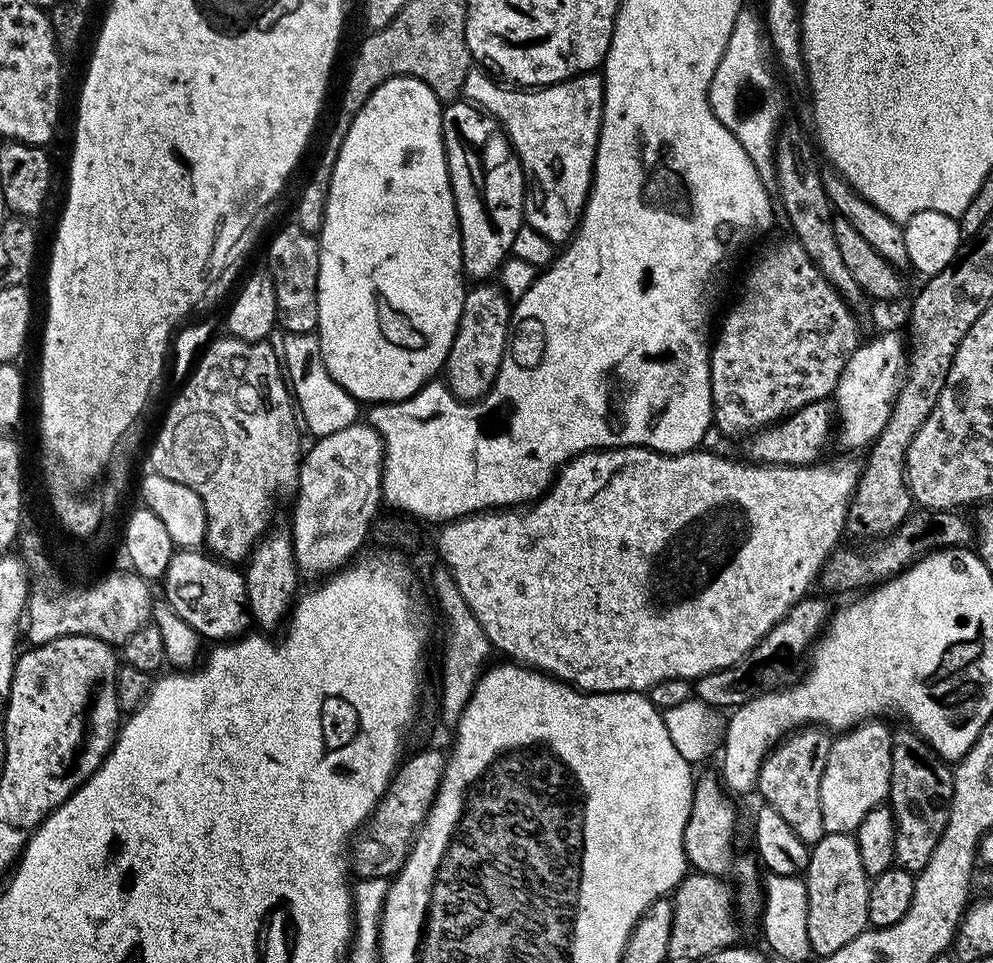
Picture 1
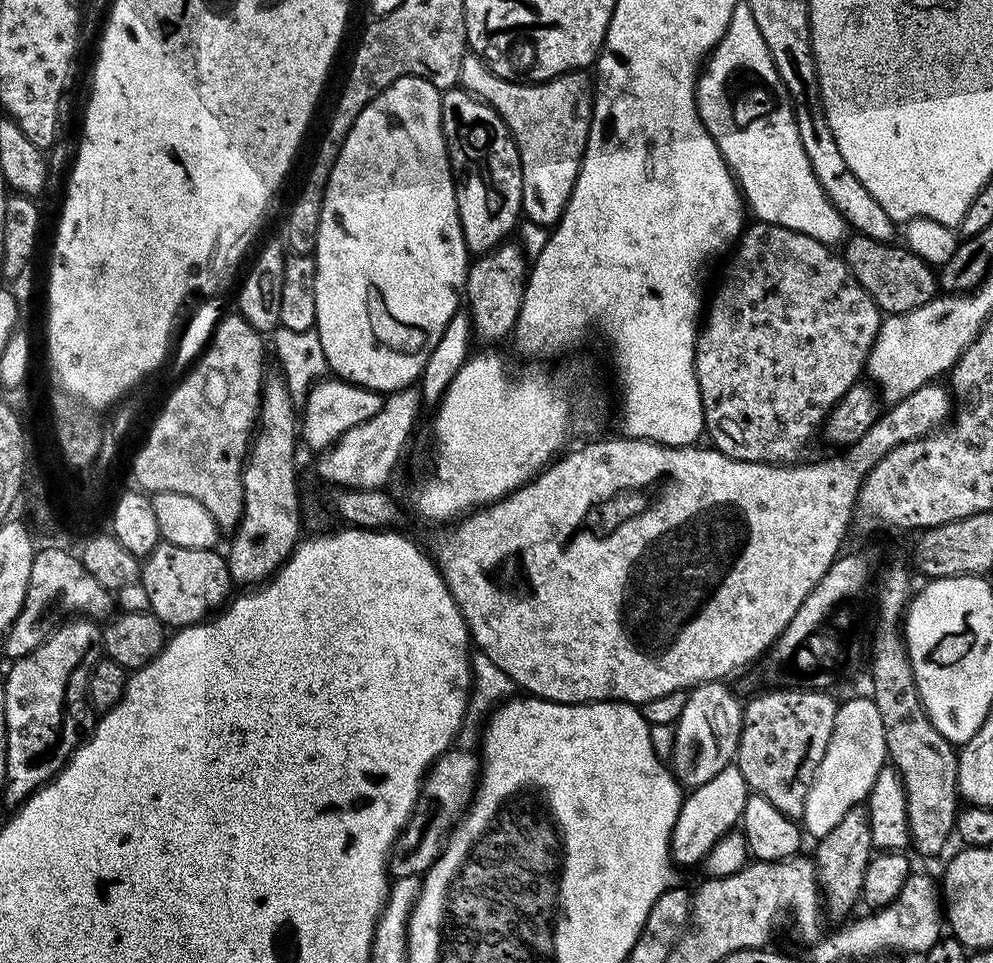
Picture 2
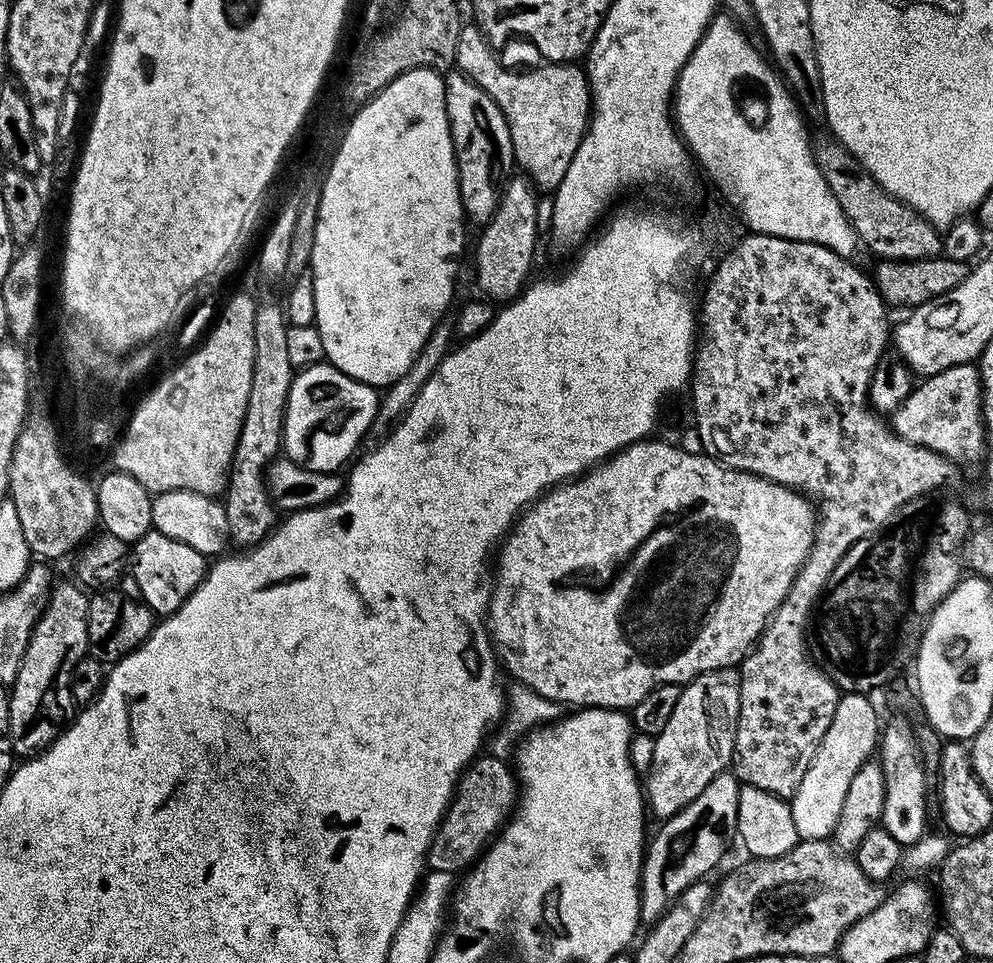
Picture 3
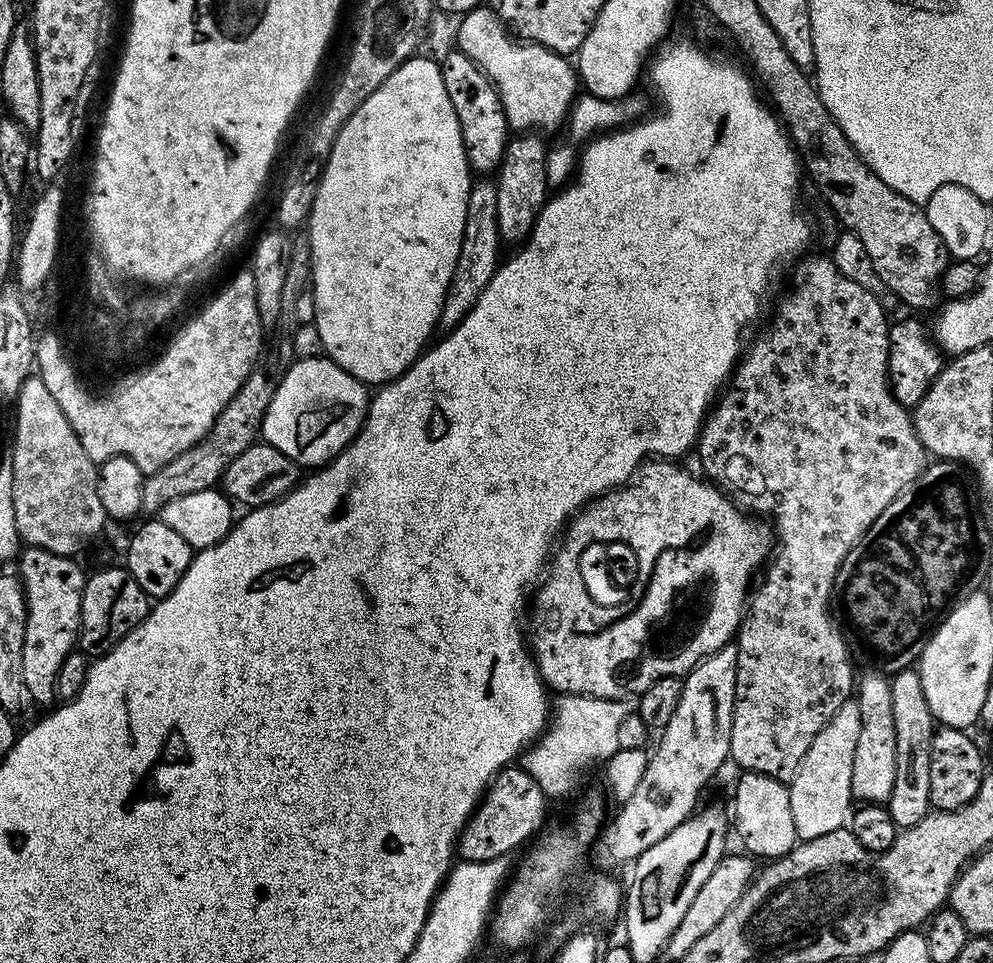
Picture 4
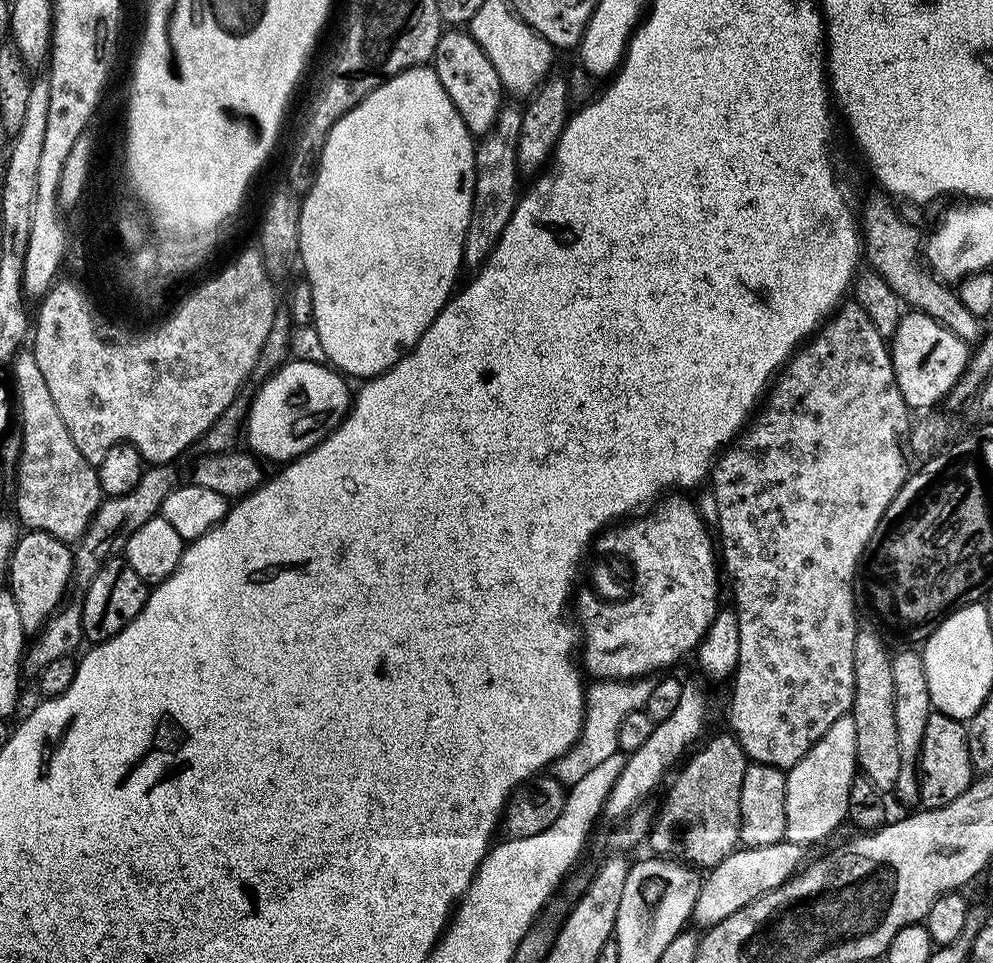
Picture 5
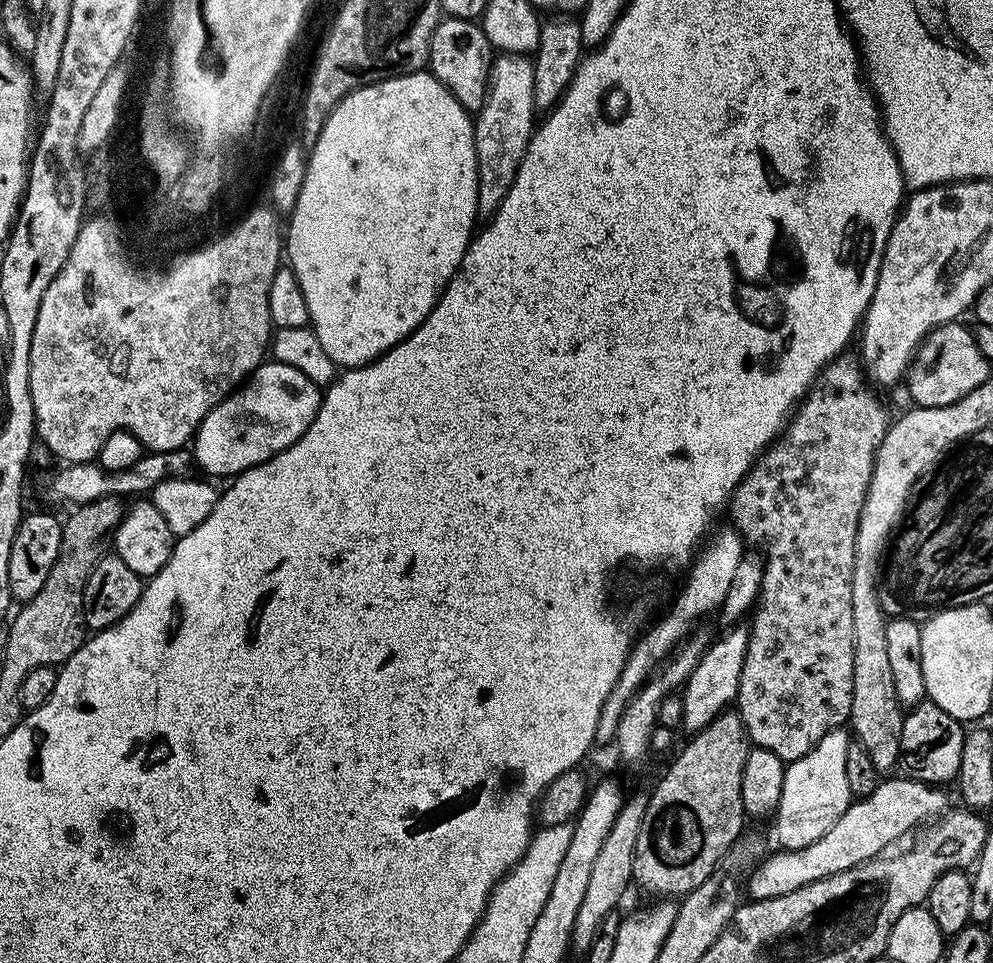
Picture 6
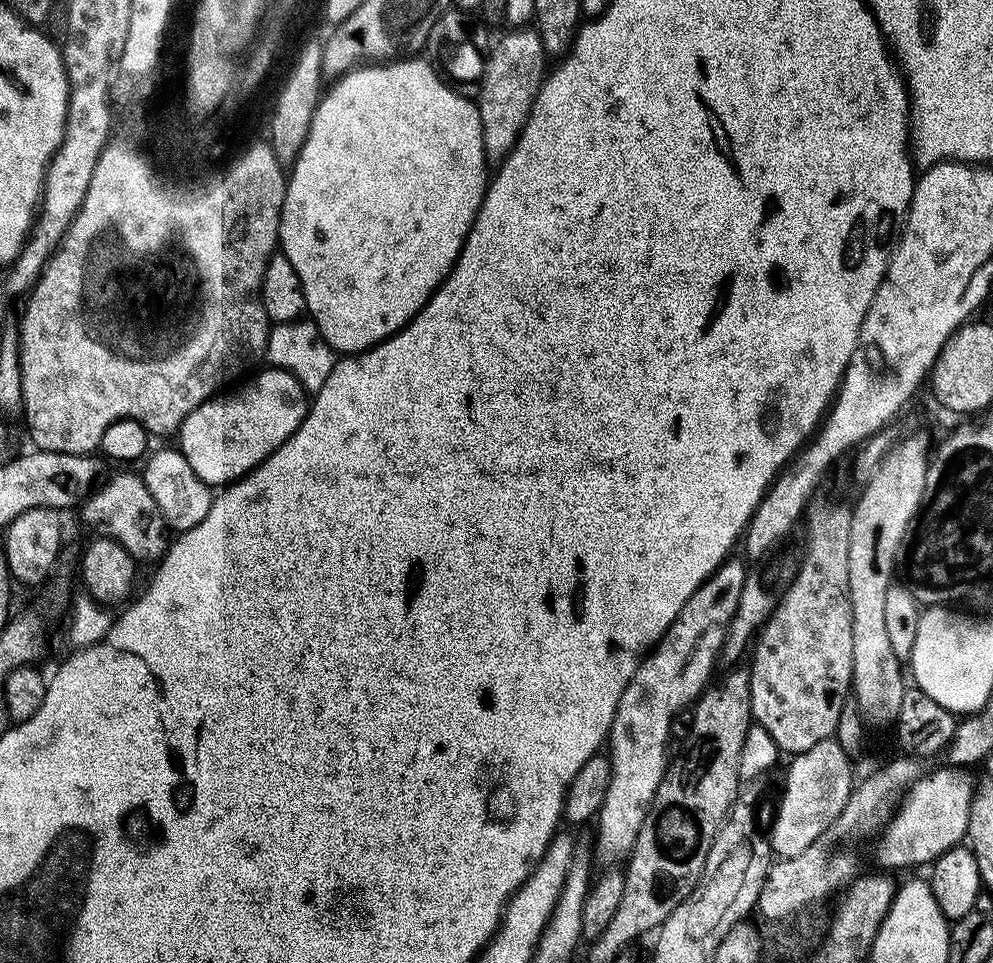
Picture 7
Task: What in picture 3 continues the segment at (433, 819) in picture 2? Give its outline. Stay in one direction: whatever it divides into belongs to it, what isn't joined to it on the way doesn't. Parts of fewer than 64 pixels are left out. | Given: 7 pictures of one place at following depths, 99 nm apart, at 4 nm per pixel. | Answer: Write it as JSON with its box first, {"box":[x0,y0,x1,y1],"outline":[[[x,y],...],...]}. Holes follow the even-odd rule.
{"box":[426,754,518,873],"outline":[[[489,754],[477,755],[456,782],[452,803],[432,836],[426,857],[427,867],[433,872],[463,873],[504,827],[517,799],[518,781],[509,761]]]}

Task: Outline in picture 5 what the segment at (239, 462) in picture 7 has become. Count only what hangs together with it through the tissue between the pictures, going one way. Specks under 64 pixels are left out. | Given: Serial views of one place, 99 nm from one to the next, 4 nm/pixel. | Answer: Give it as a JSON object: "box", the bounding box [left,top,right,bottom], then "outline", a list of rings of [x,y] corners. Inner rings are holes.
{"box":[246,358,350,462],"outline":[[[295,358],[289,359],[288,363],[284,364],[278,371],[276,371],[276,373],[274,373],[274,375],[269,376],[267,380],[263,381],[263,383],[261,383],[259,385],[260,389],[257,390],[256,397],[253,398],[252,404],[251,404],[251,400],[250,400],[250,407],[247,409],[247,412],[246,412],[246,440],[247,440],[247,436],[248,436],[248,444],[249,444],[249,445],[247,444],[247,447],[249,449],[251,449],[251,451],[253,453],[255,453],[255,455],[263,458],[265,461],[280,460],[279,462],[287,462],[295,457],[301,456],[302,454],[306,454],[307,452],[309,452],[309,450],[312,449],[313,446],[315,446],[315,444],[319,444],[320,441],[323,440],[324,437],[327,436],[329,432],[333,432],[334,429],[337,428],[337,426],[339,426],[339,424],[344,421],[344,415],[346,415],[348,413],[348,410],[350,407],[350,388],[349,388],[349,392],[348,392],[348,384],[347,383],[349,384],[349,381],[347,379],[345,379],[345,377],[343,375],[341,375],[341,373],[339,371],[337,371],[337,369],[329,366],[327,363],[315,364],[314,362],[306,362],[305,360],[298,360]]]}

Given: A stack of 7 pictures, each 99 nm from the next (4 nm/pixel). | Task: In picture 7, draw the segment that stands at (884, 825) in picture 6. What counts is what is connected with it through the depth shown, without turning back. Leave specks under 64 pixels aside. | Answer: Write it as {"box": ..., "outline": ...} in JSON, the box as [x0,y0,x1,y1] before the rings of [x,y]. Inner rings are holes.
{"box":[876,766,974,869],"outline":[[[947,766],[937,772],[921,775],[904,793],[892,819],[879,833],[876,860],[881,869],[912,868],[915,864],[931,865],[943,852],[957,847],[966,837],[966,822],[970,818],[970,802],[974,779],[967,767]]]}

